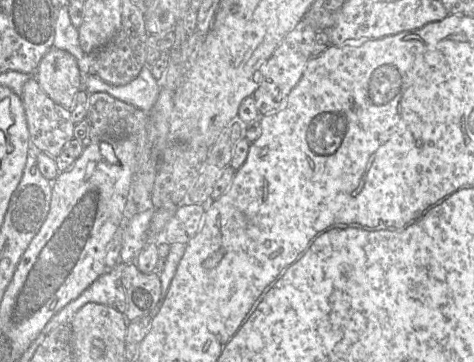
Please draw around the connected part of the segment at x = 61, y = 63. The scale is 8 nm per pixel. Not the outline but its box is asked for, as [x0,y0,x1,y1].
[33,47,82,109]

